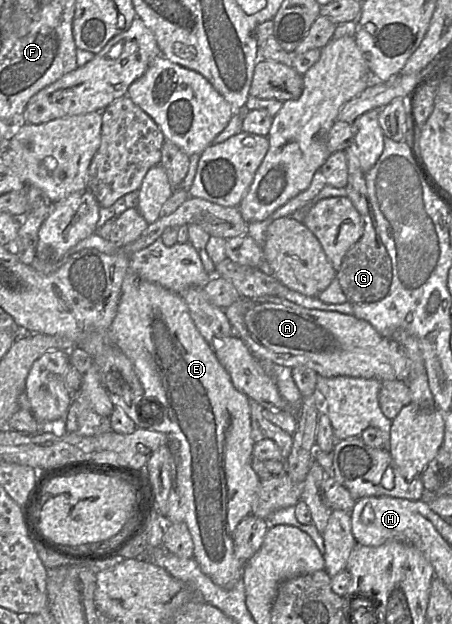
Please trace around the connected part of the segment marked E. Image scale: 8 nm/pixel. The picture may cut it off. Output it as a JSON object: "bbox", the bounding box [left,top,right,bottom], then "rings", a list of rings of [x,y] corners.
{"bbox":[106,271,261,589],"rings":[[[128,271],[123,279],[117,315],[106,331],[106,334],[109,341],[118,347],[133,363],[135,372],[144,389],[144,399],[159,403],[163,410],[162,416],[160,416],[158,420],[148,419],[146,421],[151,424],[149,425],[149,430],[162,432],[168,436],[167,446],[170,451],[171,489],[168,498],[168,511],[165,523],[186,523],[194,544],[193,558],[197,561],[202,572],[210,577],[216,585],[224,589],[231,589],[243,578],[243,568],[245,565],[245,563],[238,560],[234,554],[233,534],[238,524],[244,518],[251,515],[261,481],[252,469],[255,442],[251,436],[250,399],[246,394],[238,391],[234,387],[229,373],[217,359],[214,349],[205,340],[194,324],[183,296],[159,284],[144,280],[135,273]]]}

